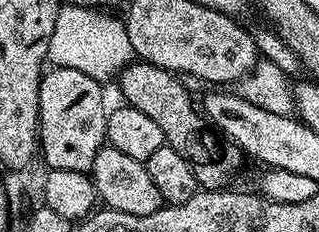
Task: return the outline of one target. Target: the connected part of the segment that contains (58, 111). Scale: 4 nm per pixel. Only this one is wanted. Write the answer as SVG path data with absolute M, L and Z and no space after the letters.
M52 66L39 80L39 146L41 159L50 170L73 169L73 173L90 172L97 153L107 143L107 117L109 106L103 100L104 84L81 73L81 69Z

